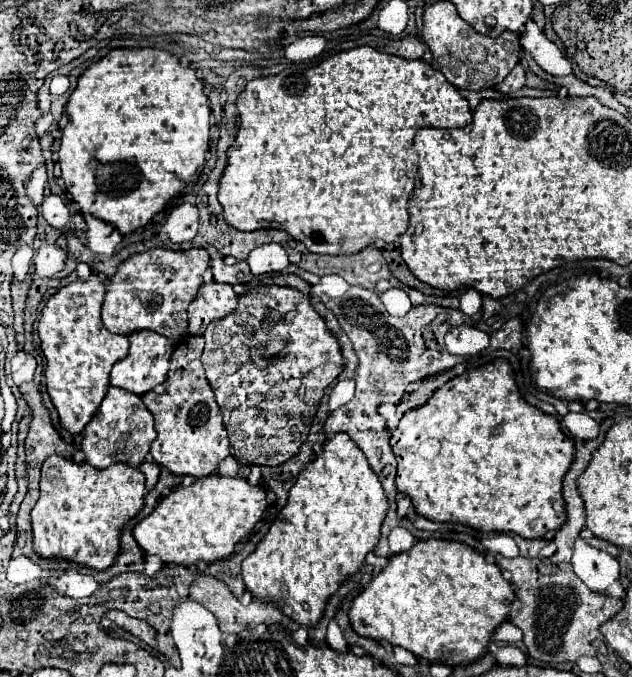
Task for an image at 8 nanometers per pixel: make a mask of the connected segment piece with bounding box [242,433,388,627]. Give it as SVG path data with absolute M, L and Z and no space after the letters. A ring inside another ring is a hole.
M336 433L328 443L322 445L318 457L314 457L300 473L296 485L290 489L290 497L280 519L274 521L270 531L258 543L256 551L244 559L242 579L246 589L252 593L252 597L276 605L294 623L316 627L324 615L328 599L338 591L340 583L358 573L366 563L366 555L378 545L386 511L386 495L366 457L348 435Z

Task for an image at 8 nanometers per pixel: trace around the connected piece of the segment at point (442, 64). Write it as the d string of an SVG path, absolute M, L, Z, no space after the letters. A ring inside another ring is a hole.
M438 1L424 9L424 29L422 39L432 51L432 67L442 71L448 83L462 91L480 91L496 87L520 61L520 41L518 35L506 31L498 39L478 35L460 15L450 1Z

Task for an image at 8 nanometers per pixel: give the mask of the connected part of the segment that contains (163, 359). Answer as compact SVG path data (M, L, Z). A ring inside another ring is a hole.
M138 331L138 333L132 333L128 339L130 339L130 353L126 359L122 359L114 365L114 369L110 373L110 385L142 397L152 387L160 385L166 379L166 373L170 367L170 357L172 357L172 351L176 349L176 345L172 339L168 339L160 333L154 333L154 331Z

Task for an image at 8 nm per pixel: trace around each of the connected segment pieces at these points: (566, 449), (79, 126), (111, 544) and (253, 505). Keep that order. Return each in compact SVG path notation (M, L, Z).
M496 359L494 363L488 363L484 367L478 367L474 371L468 371L460 377L450 379L444 387L440 387L432 395L432 399L426 405L408 411L400 419L400 425L392 431L390 447L392 447L392 451L398 459L396 489L400 493L406 493L412 499L418 515L422 515L430 521L454 521L454 523L462 523L466 527L472 527L476 531L516 533L516 535L526 537L526 539L536 539L536 537L544 537L548 531L558 531L566 521L566 505L564 505L564 497L562 497L562 479L564 479L564 475L570 469L572 459L574 459L574 441L562 433L556 417L546 415L540 409L536 409L536 407L532 407L530 403L524 401L524 397L520 395L520 391L516 387L514 377L512 377L510 363L506 359Z
M146 47L146 49L112 49L104 59L96 61L92 67L88 67L82 73L76 89L72 91L72 95L66 103L66 115L70 121L62 129L62 145L58 151L58 155L60 155L58 163L62 167L62 179L66 183L66 189L72 195L72 199L78 203L82 213L94 215L96 219L114 225L122 235L128 235L140 227L146 227L154 215L164 211L164 207L172 201L172 197L180 195L186 189L186 185L192 181L192 177L198 173L198 169L204 165L206 153L210 147L210 103L208 103L208 97L204 95L204 85L196 77L194 69L182 67L178 57L174 57L172 53L168 53L164 49L150 49L150 47Z
M48 457L42 465L40 477L40 499L32 509L32 531L34 531L34 551L44 559L64 559L78 563L92 571L104 571L120 553L120 533L124 525L134 519L144 507L146 481L140 469L132 469L124 463L114 463L108 469L94 469L88 463L76 465L64 457Z
M210 475L196 479L188 487L178 487L164 497L152 515L134 527L134 539L146 555L158 555L164 563L182 567L200 561L214 563L236 553L236 545L252 533L266 507L268 501L264 487L250 485L242 477Z

